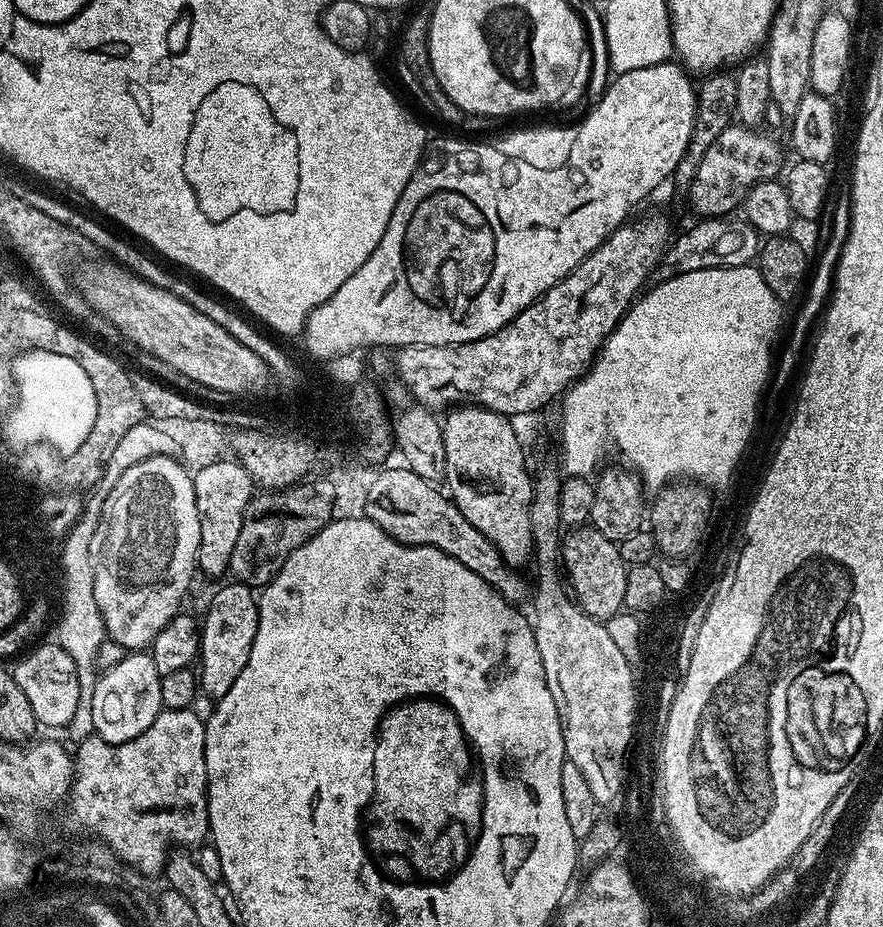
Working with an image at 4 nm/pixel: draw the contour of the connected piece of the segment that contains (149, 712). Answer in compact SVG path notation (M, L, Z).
M132 650L121 656L124 657L117 664L110 665L92 688L91 731L111 744L138 738L138 734L150 727L164 708L161 675L151 655L144 650Z

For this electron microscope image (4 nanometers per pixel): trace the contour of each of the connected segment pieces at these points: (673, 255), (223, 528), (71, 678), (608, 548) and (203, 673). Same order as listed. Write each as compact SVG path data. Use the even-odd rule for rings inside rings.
M700 218L693 228L673 239L660 259L658 276L660 280L669 280L678 274L690 274L690 270L710 270L711 268L737 268L743 264L752 264L757 259L762 243L755 228L743 219L736 218Z
M226 459L198 470L192 478L194 482L194 502L198 502L198 526L200 545L196 555L196 566L208 576L225 575L228 572L230 554L234 554L234 542L249 515L248 503L252 500L254 483L245 479L235 460Z
M55 642L43 644L33 647L23 658L17 659L16 668L13 667L11 673L18 686L22 686L22 694L26 694L30 710L34 710L37 725L44 727L45 724L48 728L60 728L63 724L70 723L80 708L81 677L70 654L66 654L59 644Z
M591 526L573 527L562 540L562 568L566 573L571 595L586 615L607 622L624 608L628 568L617 541L606 538Z
M235 582L218 589L204 612L204 624L202 620L199 630L198 688L209 696L209 701L215 702L234 686L234 678L242 674L242 666L250 658L250 646L254 646L254 634L258 634L258 600L253 589Z

